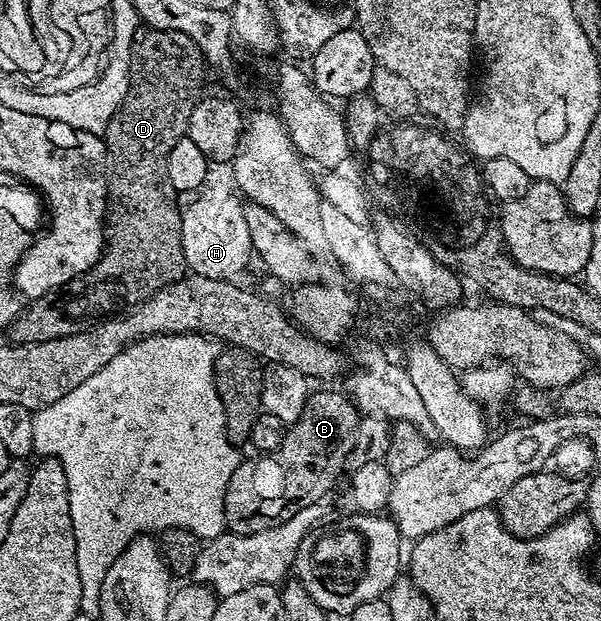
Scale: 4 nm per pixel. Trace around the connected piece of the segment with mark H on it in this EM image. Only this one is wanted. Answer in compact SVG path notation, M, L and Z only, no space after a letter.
M202 190L189 207L182 210L180 244L186 268L194 275L212 279L236 278L254 256L250 229L247 226L245 207L240 198L219 191Z

